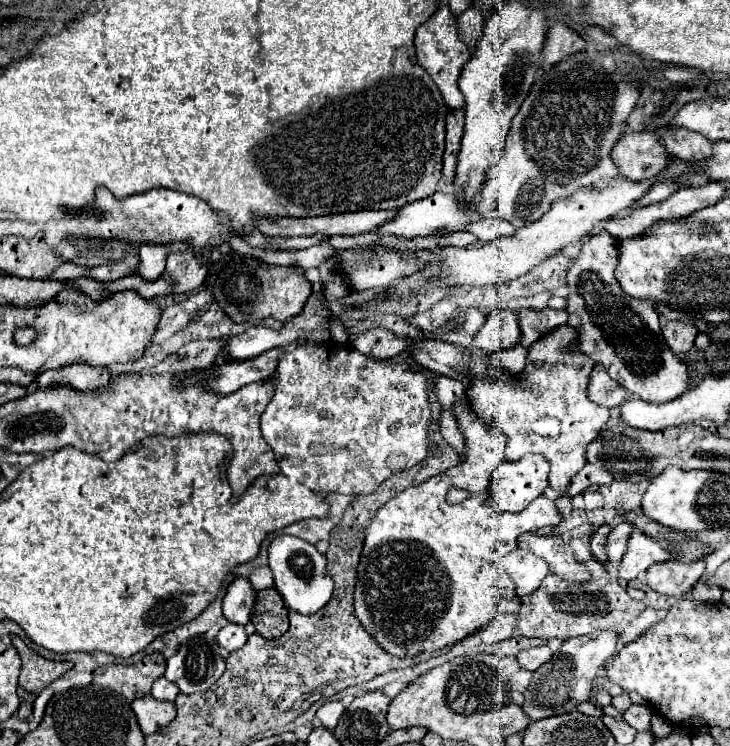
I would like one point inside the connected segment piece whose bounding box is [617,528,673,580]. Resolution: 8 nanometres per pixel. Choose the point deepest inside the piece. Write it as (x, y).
(642, 551)

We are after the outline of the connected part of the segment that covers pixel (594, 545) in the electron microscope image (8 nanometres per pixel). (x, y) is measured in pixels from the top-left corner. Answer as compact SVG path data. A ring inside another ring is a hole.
M603 524L599 526L599 530L593 532L591 536L591 554L595 556L595 560L603 566L607 566L607 552L605 552L605 542L607 542L607 534L611 532L611 526Z

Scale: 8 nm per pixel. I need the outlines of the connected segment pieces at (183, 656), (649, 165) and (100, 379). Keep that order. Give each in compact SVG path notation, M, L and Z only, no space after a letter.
M195 636L179 646L177 654L167 660L165 678L179 686L181 694L205 692L223 674L225 662L215 640Z
M633 132L623 134L619 144L611 150L611 158L625 178L641 182L659 176L671 156L659 132Z
M73 364L59 370L47 370L39 374L37 388L53 388L53 386L71 386L73 390L85 392L85 390L97 390L101 386L107 386L111 380L111 374L105 368L93 368L85 364Z

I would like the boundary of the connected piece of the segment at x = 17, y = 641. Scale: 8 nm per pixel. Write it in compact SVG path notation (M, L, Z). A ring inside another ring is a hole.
M11 636L11 644L17 648L23 666L21 666L21 674L19 674L19 686L25 688L27 692L35 692L39 694L47 684L51 684L53 680L57 680L59 676L63 676L67 670L73 668L73 662L69 660L47 660L43 656L39 656L33 648L29 648L19 636Z

